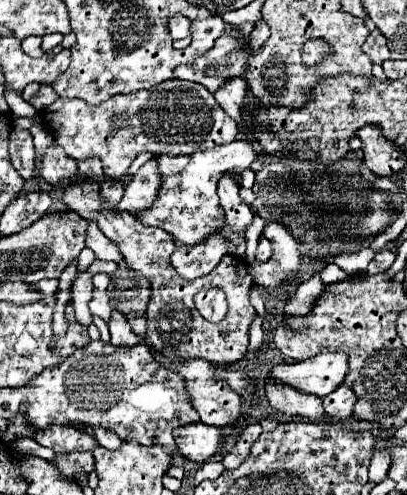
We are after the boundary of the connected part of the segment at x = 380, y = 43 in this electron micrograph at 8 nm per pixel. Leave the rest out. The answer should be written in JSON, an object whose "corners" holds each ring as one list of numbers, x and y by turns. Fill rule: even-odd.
{"corners":[[374,29,374,31,368,35,366,43,362,45,362,51,364,51,364,53,370,57,370,61,376,63,376,65,382,65,386,59,390,59,390,49,388,49,388,45,386,45,386,39,384,39,384,35,382,35,378,29]]}

